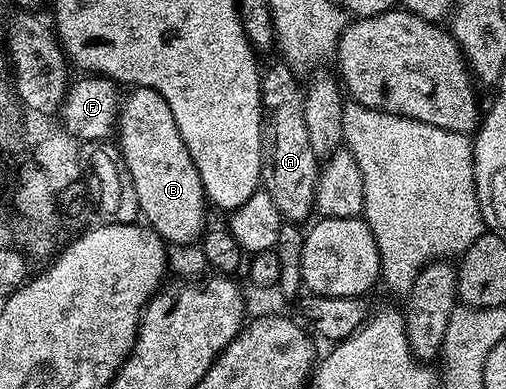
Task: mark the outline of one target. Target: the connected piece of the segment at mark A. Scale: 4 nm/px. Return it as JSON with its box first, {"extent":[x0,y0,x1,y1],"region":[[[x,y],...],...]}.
{"extent":[261,60,320,224],"region":[[[278,60],[261,73],[261,168],[262,186],[285,221],[300,224],[314,212],[315,184],[320,160],[309,143],[305,127],[303,89],[297,75]]]}

